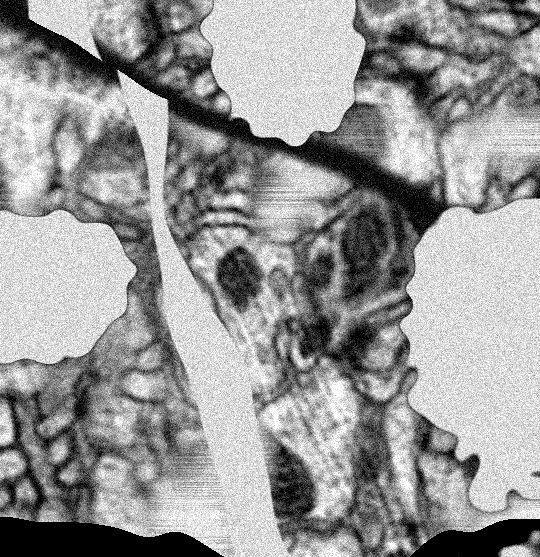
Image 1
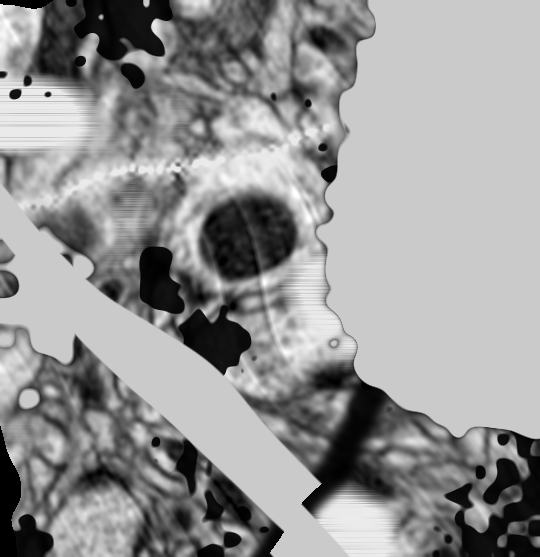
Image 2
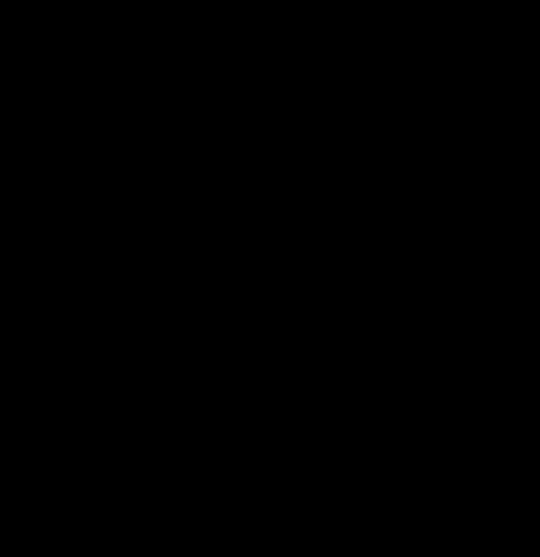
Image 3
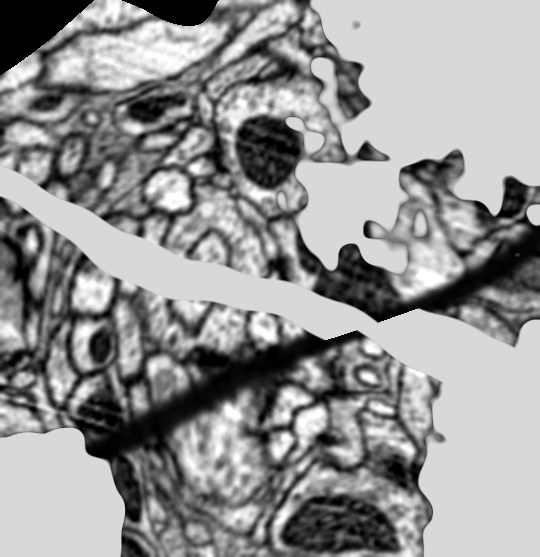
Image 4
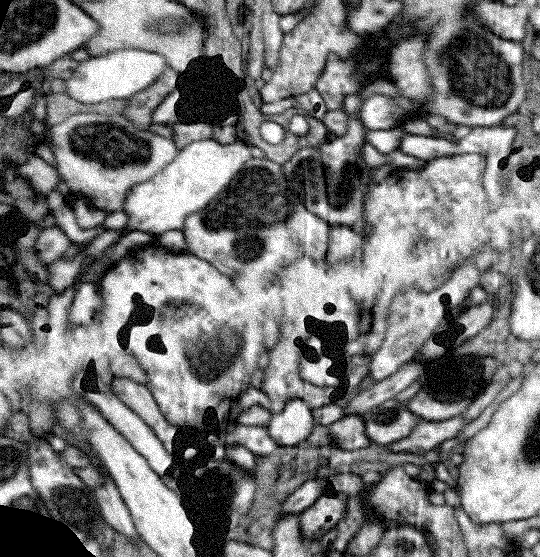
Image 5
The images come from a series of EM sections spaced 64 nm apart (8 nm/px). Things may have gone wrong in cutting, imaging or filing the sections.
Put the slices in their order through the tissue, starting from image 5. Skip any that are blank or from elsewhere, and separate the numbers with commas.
5, 4, 2, 1

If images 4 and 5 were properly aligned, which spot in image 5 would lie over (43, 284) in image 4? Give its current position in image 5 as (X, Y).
(358, 471)

